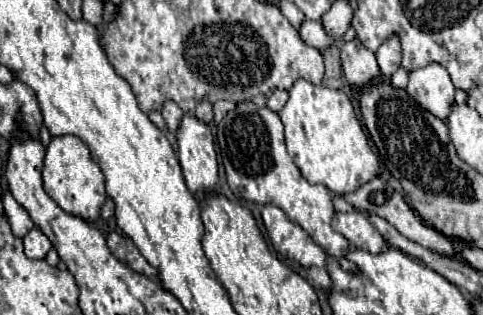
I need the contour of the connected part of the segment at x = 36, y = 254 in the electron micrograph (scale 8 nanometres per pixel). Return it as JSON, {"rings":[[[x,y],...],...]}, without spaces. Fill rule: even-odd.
{"rings":[[[32,228],[24,236],[24,252],[28,258],[46,258],[50,248],[52,248],[52,242],[38,228]]]}

